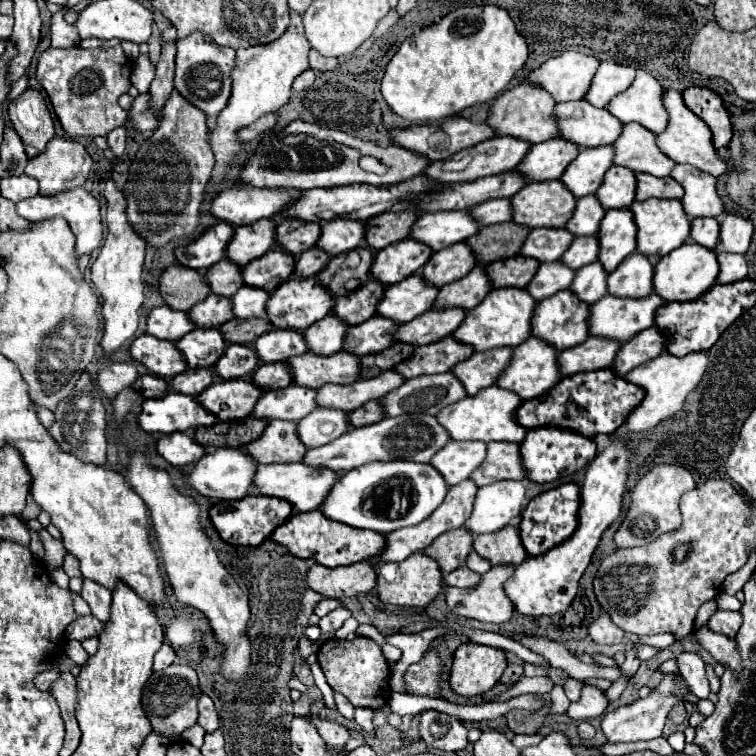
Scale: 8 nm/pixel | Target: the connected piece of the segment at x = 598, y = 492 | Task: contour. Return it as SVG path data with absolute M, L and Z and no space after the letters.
M612 439L606 451L602 451L588 467L584 485L580 491L580 509L578 509L578 529L568 537L568 541L552 547L540 557L528 557L524 563L520 563L512 577L504 583L504 593L512 601L514 609L522 615L556 615L564 613L578 591L578 581L584 573L584 569L590 563L590 557L602 537L602 533L608 529L608 525L620 515L622 509L622 493L626 487L628 477L628 463L632 459L632 453L628 451L626 443L620 439Z

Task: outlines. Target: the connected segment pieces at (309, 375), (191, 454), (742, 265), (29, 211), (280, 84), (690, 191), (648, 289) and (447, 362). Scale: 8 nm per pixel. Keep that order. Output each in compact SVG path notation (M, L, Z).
M338 351L334 355L322 357L314 353L304 353L288 361L294 385L308 389L318 389L326 383L348 385L358 379L360 359L348 351Z
M184 433L162 435L156 443L156 451L174 467L190 465L204 455L204 447L194 443L194 439Z
M720 253L718 265L720 265L720 273L716 277L716 283L720 283L720 285L742 281L748 273L746 257L740 253Z
M76 187L72 191L64 191L60 195L36 195L32 199L24 199L20 201L18 205L18 215L28 219L28 221L42 221L42 219L48 219L48 217L54 217L54 215L62 215L72 233L76 235L76 251L78 255L84 255L84 253L92 253L94 249L100 247L100 241L102 241L102 219L100 219L100 203L96 197L92 197L84 187Z
M290 11L290 25L280 39L266 43L266 45L256 45L256 47L236 51L238 63L236 63L236 69L232 71L232 79L234 79L232 97L230 97L226 109L218 115L216 127L210 131L210 147L216 155L216 165L214 165L212 179L210 179L208 187L214 187L222 181L222 175L226 173L228 163L232 161L232 157L236 157L240 153L238 131L244 125L254 123L260 115L274 113L284 103L288 103L294 79L302 71L308 69L308 51L310 51L310 43L304 37L302 17L296 11Z
M676 165L670 177L684 187L684 197L680 201L690 219L716 217L724 213L722 201L716 193L716 179L712 175L702 173L696 167Z
M632 253L608 275L608 293L614 297L644 299L654 291L652 277L654 267L648 257Z
M444 337L442 341L430 343L426 347L416 347L414 353L404 363L398 363L394 369L404 379L412 379L428 373L446 373L456 363L464 361L468 355L472 355L472 347L462 345L452 337Z

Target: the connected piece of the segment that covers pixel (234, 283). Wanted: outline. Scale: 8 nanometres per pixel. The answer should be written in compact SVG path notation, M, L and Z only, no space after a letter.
M220 259L220 263L212 265L204 273L204 281L210 285L210 291L220 297L234 295L236 289L242 287L242 275L240 267L230 263L230 259Z

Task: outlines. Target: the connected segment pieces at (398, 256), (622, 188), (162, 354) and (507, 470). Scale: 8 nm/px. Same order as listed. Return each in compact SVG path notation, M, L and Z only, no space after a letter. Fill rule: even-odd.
M412 239L392 243L374 255L372 277L378 283L394 285L410 277L418 269L422 269L424 263L430 259L430 255L432 255L432 249Z
M610 167L596 191L604 209L628 209L636 193L636 175L626 167Z
M142 335L134 339L130 355L134 361L142 363L150 373L164 379L172 379L180 371L188 369L182 359L182 353L174 347L174 343L160 341L152 335Z
M504 441L488 443L484 463L470 475L470 479L478 487L484 487L502 479L522 481L524 477L526 477L526 471L522 469L522 463L520 463L520 447L516 443L504 443Z

